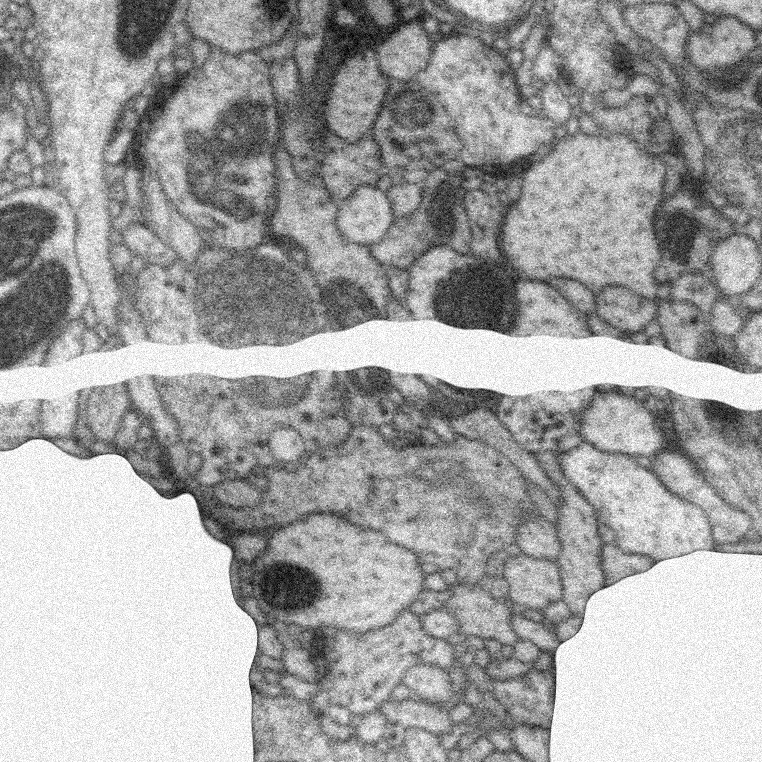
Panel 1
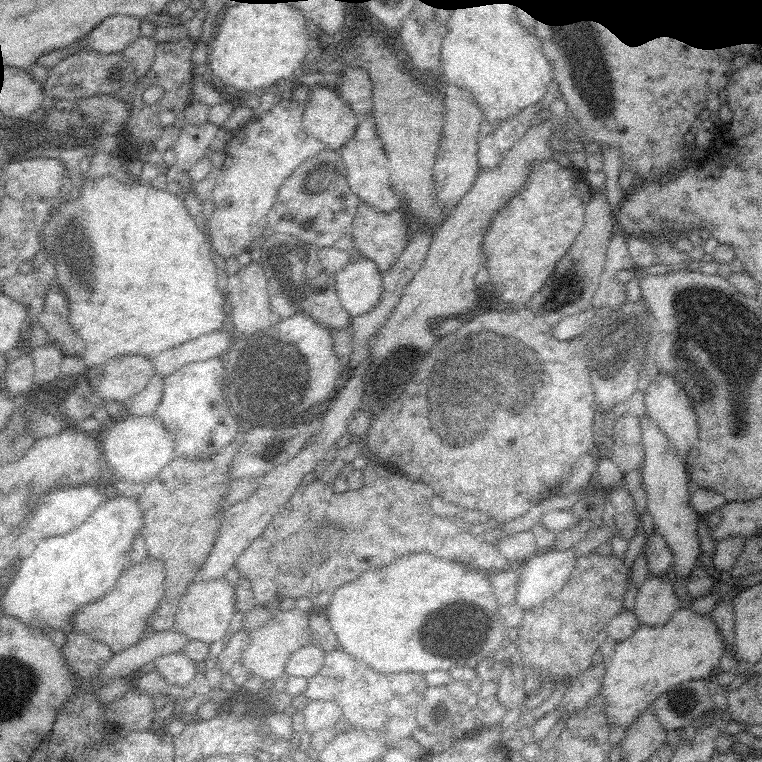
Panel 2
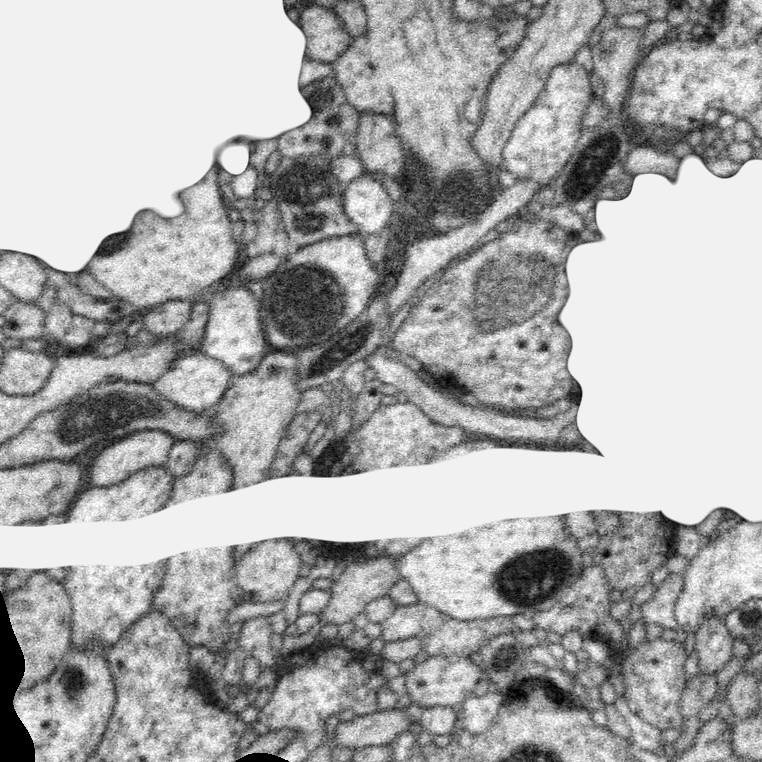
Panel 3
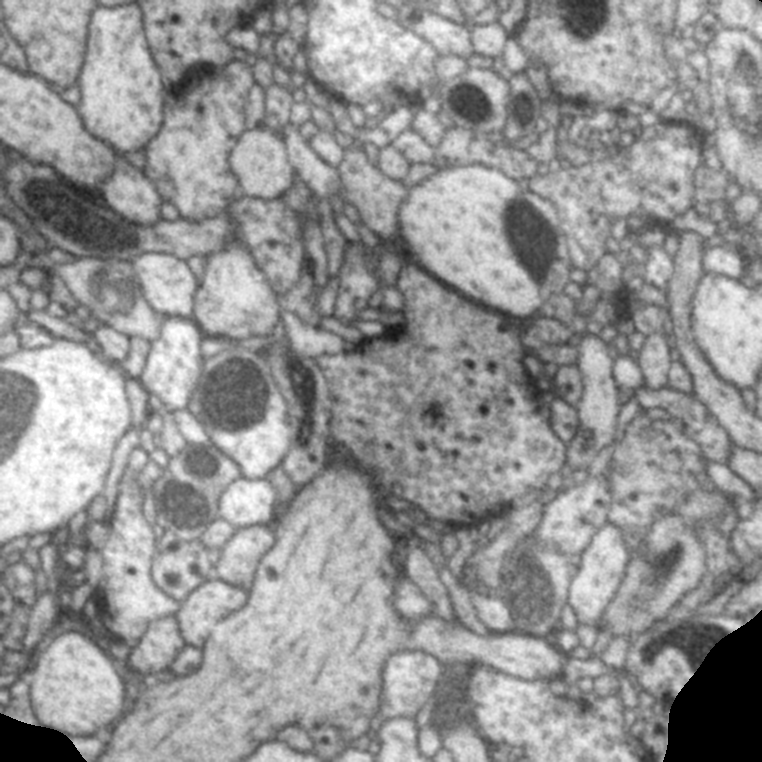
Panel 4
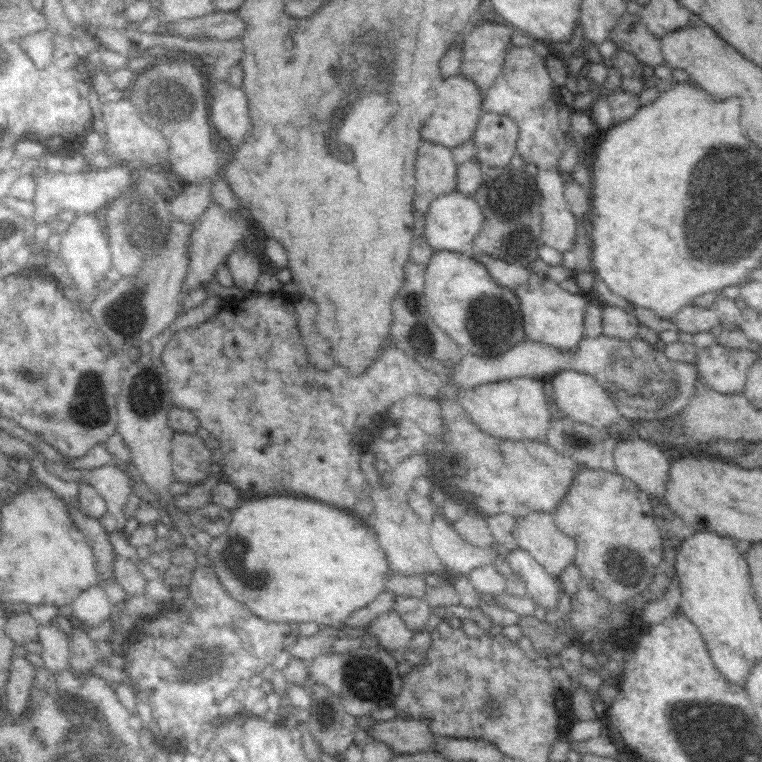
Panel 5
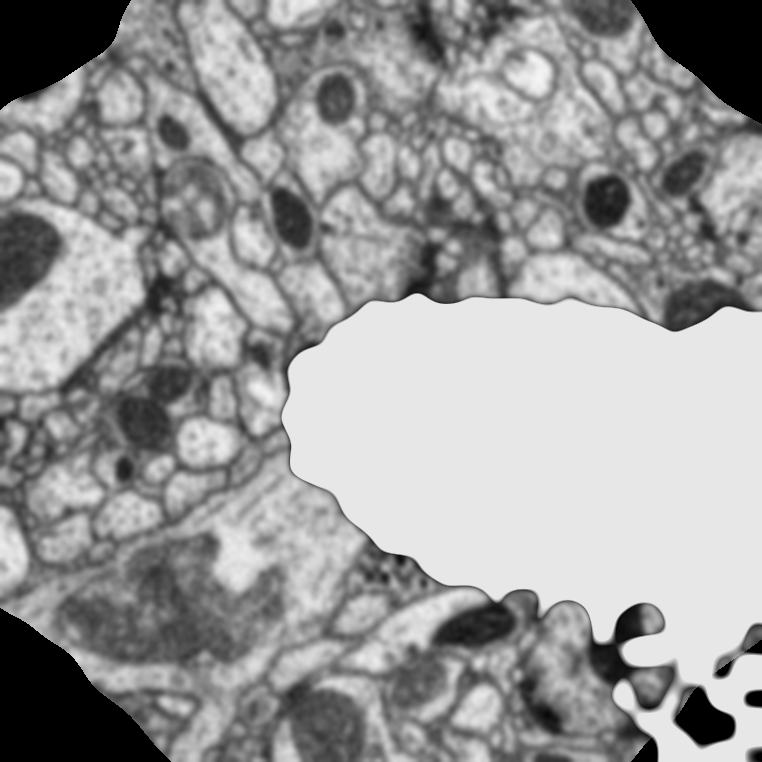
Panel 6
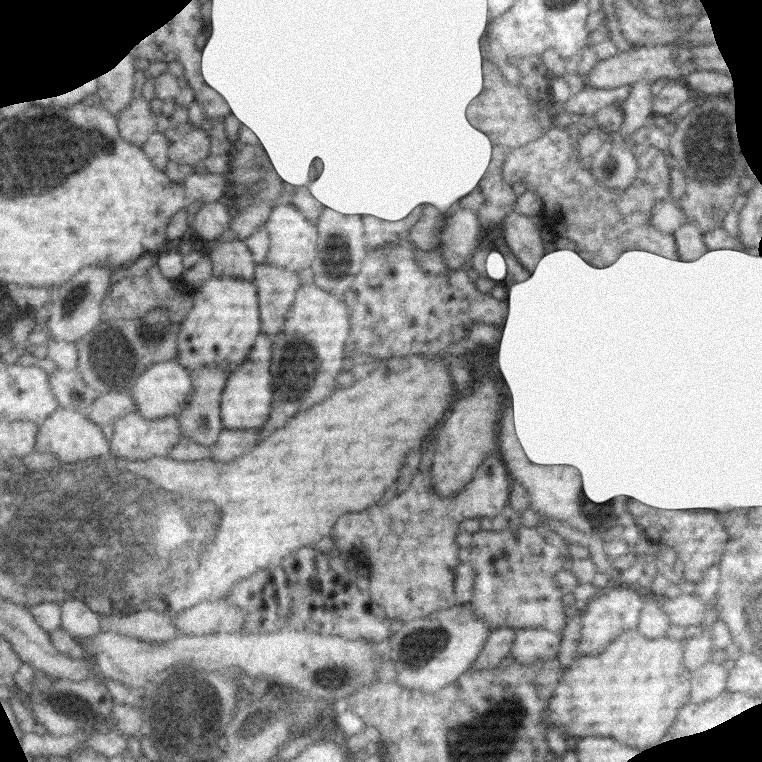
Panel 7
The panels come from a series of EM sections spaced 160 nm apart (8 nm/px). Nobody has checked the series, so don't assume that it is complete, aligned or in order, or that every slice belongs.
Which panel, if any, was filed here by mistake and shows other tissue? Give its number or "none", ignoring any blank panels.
none

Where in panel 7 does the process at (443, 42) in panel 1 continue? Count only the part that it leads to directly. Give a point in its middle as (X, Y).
(10, 392)

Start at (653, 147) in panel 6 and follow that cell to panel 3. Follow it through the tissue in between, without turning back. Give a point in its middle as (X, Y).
(381, 728)

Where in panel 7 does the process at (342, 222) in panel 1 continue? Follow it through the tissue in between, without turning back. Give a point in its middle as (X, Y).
(163, 389)

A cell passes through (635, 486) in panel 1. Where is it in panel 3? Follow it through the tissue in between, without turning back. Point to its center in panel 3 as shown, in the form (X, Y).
(112, 573)

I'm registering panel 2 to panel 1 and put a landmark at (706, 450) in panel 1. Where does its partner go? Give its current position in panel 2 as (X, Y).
(29, 487)

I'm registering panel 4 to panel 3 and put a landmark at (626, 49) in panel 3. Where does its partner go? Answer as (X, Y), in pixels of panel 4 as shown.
(462, 720)

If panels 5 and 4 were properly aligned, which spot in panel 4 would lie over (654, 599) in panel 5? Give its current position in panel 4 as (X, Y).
(182, 86)

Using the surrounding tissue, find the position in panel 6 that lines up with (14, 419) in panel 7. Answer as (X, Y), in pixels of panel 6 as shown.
(61, 521)

